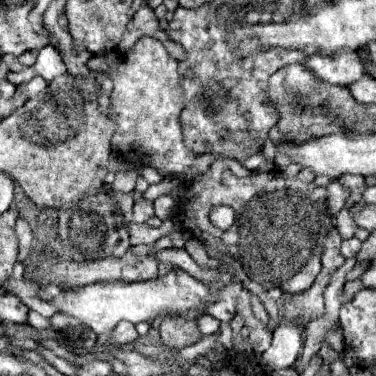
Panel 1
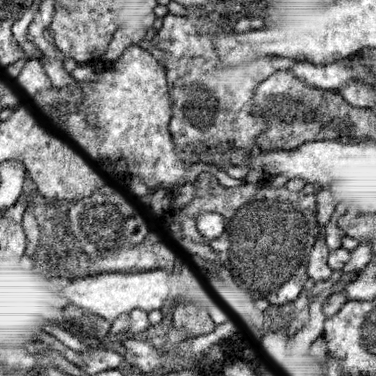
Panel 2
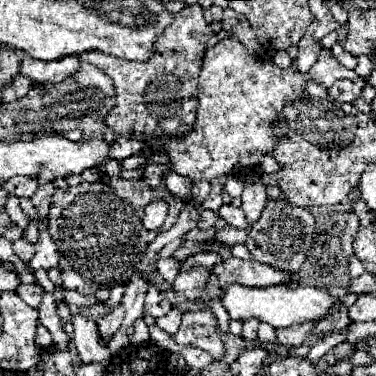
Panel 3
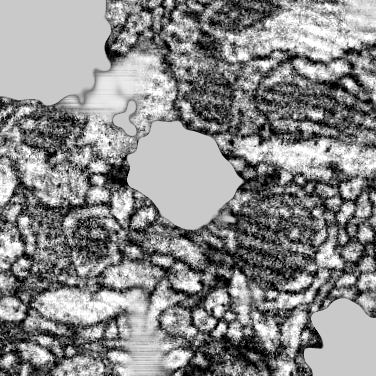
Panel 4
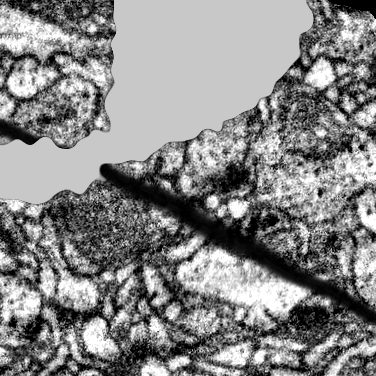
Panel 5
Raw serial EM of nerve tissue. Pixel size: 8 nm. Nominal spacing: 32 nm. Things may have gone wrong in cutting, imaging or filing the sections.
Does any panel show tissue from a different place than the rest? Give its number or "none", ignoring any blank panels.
none

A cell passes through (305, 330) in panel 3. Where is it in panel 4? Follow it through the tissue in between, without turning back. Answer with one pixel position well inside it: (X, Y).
(88, 335)

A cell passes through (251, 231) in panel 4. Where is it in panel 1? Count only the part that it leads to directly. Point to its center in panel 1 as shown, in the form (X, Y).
(280, 227)

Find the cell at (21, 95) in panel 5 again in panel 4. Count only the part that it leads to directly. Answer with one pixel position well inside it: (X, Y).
(317, 72)

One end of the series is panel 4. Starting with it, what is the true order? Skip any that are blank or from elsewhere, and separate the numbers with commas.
4, 3, 2, 1, 5

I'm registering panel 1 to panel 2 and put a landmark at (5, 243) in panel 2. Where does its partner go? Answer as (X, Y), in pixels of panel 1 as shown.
(0, 248)

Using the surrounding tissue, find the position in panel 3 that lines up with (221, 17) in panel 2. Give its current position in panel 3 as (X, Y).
(146, 11)

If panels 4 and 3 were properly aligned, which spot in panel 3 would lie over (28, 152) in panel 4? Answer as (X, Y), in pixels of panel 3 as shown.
(347, 152)

